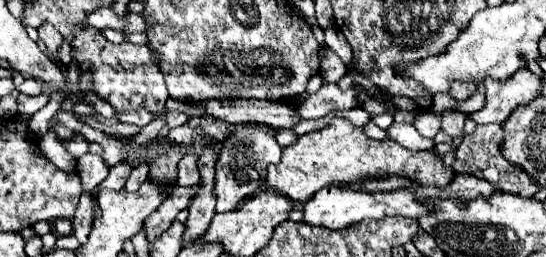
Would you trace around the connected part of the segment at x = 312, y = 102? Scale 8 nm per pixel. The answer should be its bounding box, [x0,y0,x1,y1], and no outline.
[290,84,358,120]

